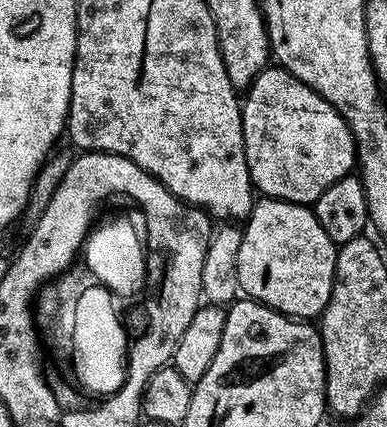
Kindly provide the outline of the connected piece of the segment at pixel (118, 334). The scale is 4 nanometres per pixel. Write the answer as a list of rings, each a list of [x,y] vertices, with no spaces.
[[[95,284],[84,294],[81,307],[82,324],[78,324],[76,363],[70,366],[84,390],[96,396],[116,393],[123,386],[128,368],[130,349],[128,336],[120,320],[113,292],[101,284]]]

